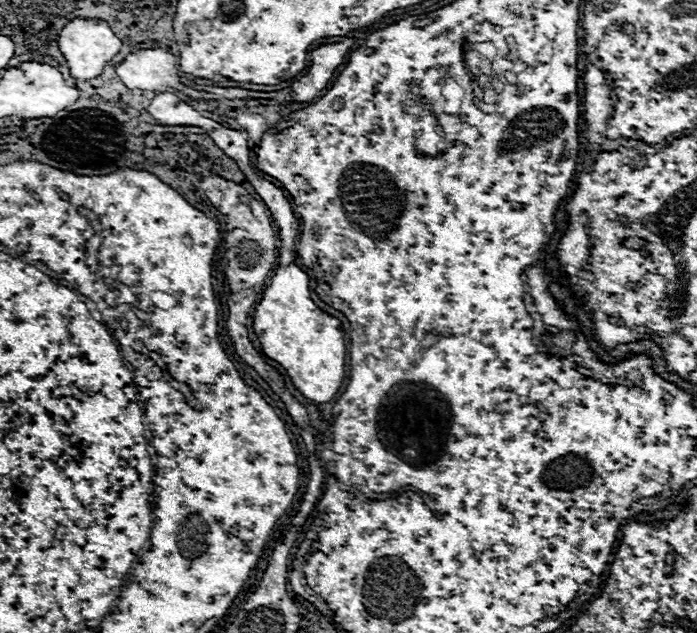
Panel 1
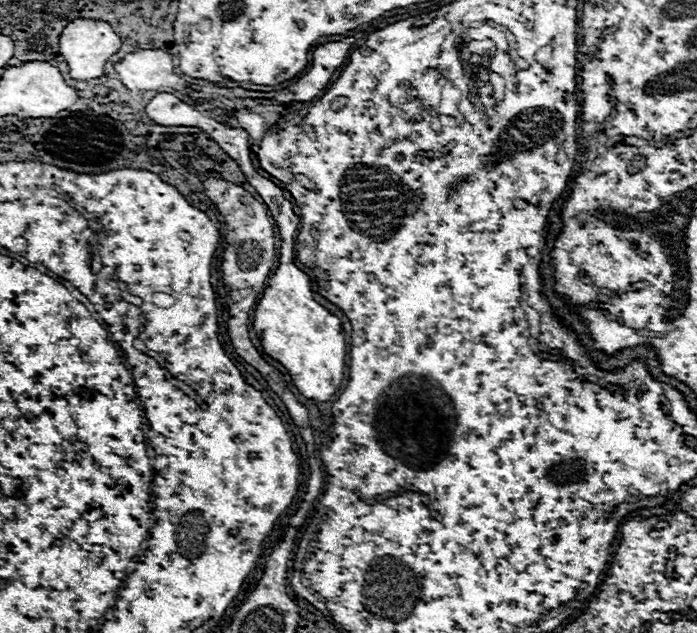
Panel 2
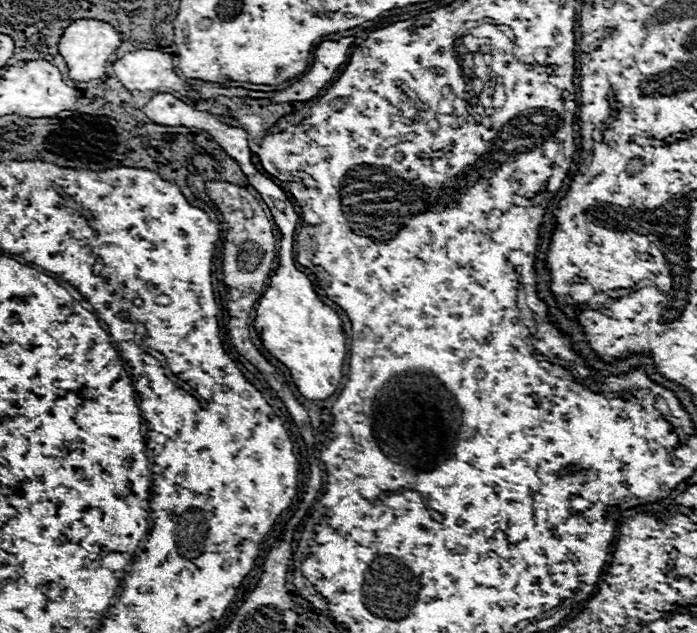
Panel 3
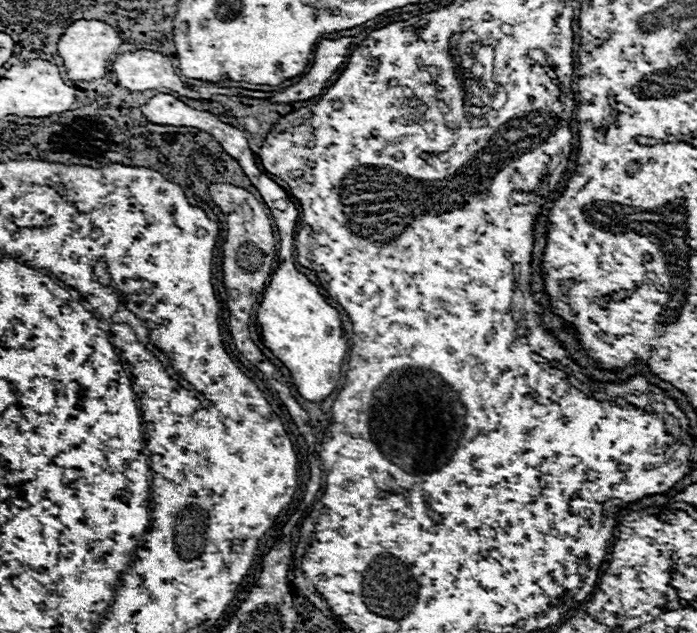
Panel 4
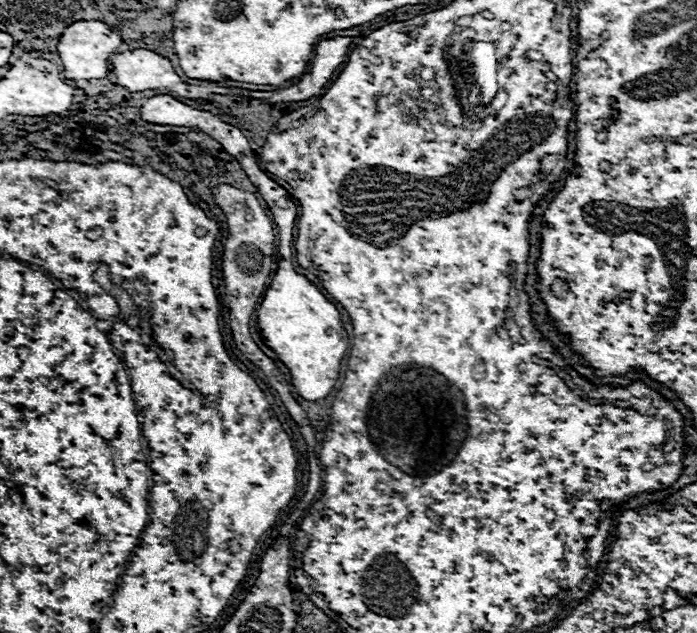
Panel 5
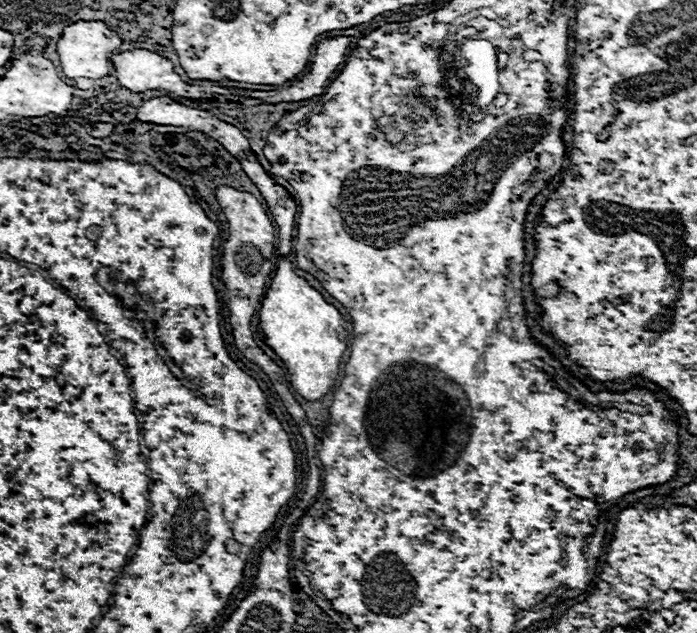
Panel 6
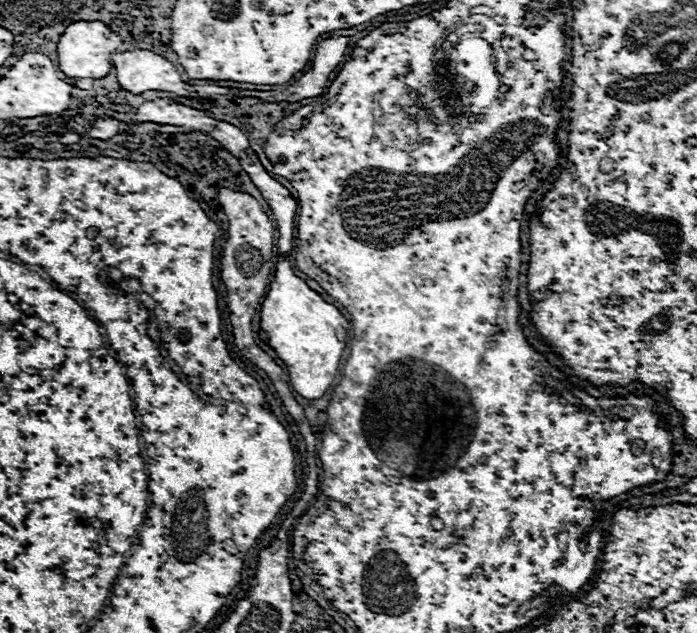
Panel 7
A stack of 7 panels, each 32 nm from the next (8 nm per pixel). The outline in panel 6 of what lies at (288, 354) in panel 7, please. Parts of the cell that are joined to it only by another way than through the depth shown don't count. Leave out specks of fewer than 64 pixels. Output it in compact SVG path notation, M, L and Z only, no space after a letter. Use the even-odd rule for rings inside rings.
M278 260L276 276L262 300L260 330L266 332L266 344L286 364L292 388L306 400L320 400L338 378L340 358L346 350L346 344L338 338L338 326L342 326L342 314L332 304L328 304L316 290L312 290L306 280L300 280L294 274L290 260ZM292 294L302 296L294 300Z

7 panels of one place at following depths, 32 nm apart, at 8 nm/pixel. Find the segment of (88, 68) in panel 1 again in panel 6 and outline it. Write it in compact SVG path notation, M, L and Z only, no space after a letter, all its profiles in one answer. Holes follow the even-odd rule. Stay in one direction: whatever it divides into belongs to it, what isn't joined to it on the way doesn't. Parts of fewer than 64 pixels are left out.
M78 22L78 24L70 24L64 34L58 40L58 54L60 54L60 68L64 72L66 78L104 78L110 74L112 70L112 62L110 62L110 54L116 52L116 48L122 44L120 36L110 30L106 24L102 22Z

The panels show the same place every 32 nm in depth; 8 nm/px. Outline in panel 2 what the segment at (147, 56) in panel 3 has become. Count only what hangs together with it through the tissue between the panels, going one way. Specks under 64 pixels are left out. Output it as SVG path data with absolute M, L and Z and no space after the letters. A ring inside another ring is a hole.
M162 50L130 52L114 68L118 72L118 78L130 90L160 90L162 86L174 88L176 74L174 74L174 64L172 64L172 54L168 54L168 52L162 52Z

